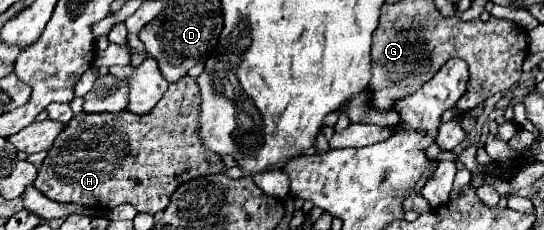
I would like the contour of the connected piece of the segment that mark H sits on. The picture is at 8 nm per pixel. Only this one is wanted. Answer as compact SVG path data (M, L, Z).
M193 77L179 79L169 85L165 97L149 115L135 115L131 111L121 113L79 113L75 115L61 135L55 139L43 169L35 179L35 187L49 199L61 203L77 203L85 207L113 209L123 203L131 203L139 213L161 213L165 211L173 191L191 179L203 175L225 173L227 167L221 155L209 151L199 139L199 85Z

